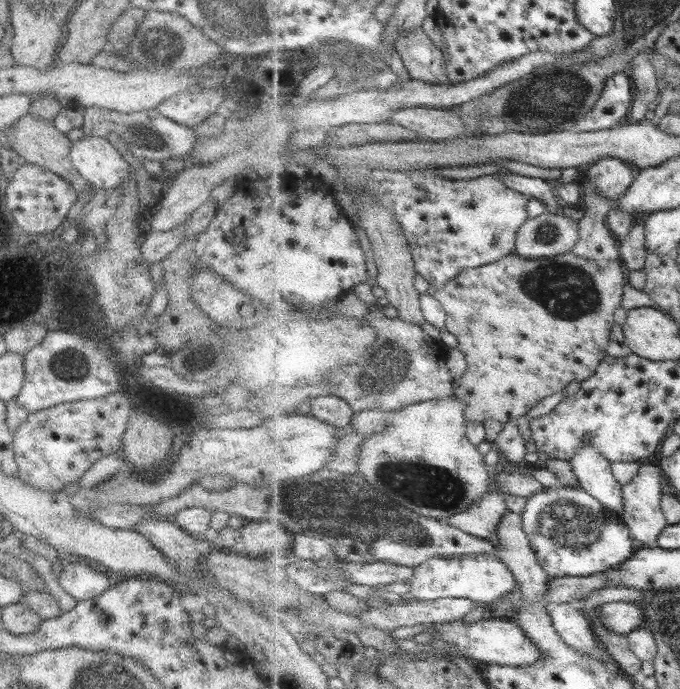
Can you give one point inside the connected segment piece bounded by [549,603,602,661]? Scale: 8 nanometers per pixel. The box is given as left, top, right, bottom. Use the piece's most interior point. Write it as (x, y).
(574, 626)

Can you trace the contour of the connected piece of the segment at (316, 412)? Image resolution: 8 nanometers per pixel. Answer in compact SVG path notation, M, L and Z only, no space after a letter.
M334 394L305 401L299 405L316 418L339 427L348 426L356 416L352 404Z

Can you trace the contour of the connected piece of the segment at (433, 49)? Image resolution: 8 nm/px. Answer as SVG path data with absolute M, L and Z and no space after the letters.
M418 28L415 32L401 35L397 51L405 62L412 79L420 79L428 84L453 84L450 79L445 52L432 42L432 38Z

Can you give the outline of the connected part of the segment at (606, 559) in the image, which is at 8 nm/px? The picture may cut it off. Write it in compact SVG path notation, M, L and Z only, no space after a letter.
M557 484L532 496L528 499L526 512L523 514L523 523L525 532L529 535L532 547L542 566L554 578L565 576L585 577L600 572L609 572L632 559L639 548L639 544L632 537L628 523L582 488L572 489Z

